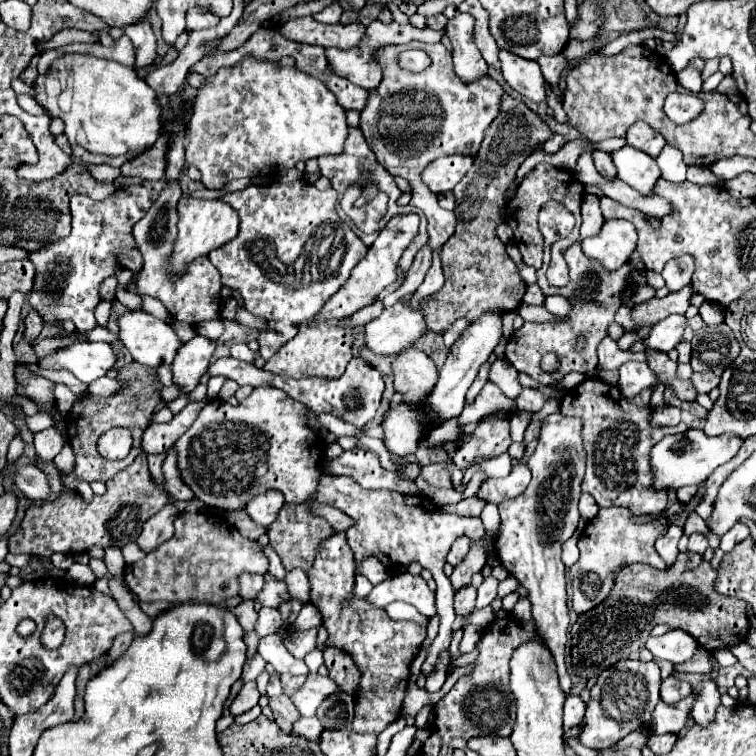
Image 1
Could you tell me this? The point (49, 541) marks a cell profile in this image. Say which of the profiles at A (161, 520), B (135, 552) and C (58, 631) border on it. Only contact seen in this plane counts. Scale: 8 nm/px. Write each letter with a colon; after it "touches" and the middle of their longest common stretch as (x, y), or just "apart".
A: touches (150, 517)
B: touches (128, 542)
C: apart

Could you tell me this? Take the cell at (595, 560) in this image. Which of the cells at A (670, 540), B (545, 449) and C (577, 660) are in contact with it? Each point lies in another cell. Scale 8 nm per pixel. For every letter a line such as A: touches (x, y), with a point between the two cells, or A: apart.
A: touches (656, 548)
B: touches (567, 575)
C: touches (614, 581)

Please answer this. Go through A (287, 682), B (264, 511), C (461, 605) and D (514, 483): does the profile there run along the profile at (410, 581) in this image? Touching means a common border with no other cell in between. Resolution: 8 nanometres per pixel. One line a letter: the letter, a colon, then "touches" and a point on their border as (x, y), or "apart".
A: apart
B: apart
C: apart
D: apart

